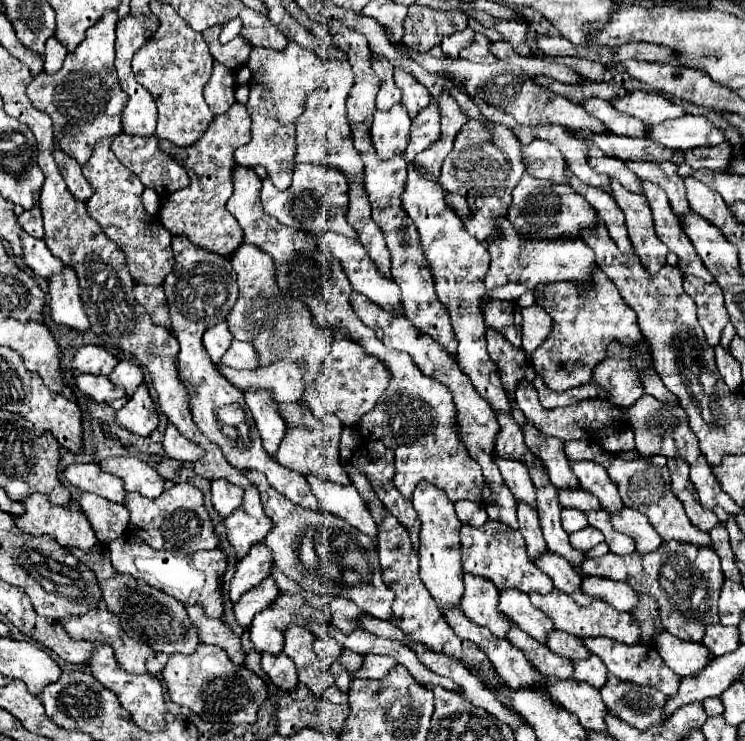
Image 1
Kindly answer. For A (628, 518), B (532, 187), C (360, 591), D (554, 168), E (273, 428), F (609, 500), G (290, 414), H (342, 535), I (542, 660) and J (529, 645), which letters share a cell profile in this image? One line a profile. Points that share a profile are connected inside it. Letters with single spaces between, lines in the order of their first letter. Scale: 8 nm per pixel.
A
B
C H
D
E
F
G
I J

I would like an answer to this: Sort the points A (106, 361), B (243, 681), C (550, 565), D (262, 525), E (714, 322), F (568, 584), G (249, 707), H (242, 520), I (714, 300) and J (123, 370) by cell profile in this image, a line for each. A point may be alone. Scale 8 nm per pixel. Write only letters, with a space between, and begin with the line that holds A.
A
B G
C F
D H
E I
J

